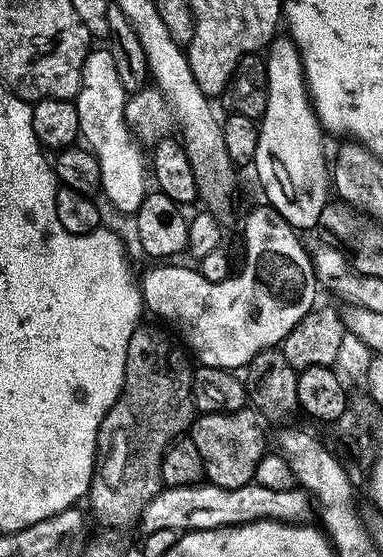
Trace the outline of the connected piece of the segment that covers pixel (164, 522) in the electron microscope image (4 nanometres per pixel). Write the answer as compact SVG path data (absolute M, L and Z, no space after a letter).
M207 482L181 488L164 486L144 511L143 531L150 533L154 530L174 530L183 534L197 532L199 528L230 528L233 524L252 524L255 520L304 522L308 516L308 500L309 493L299 487L274 490L257 482L237 488L223 488Z

